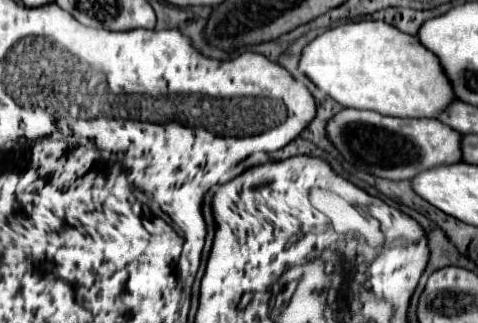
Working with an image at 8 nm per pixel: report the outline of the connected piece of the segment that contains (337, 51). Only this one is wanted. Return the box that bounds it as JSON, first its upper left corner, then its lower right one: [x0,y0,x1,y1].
[301,20,457,118]

